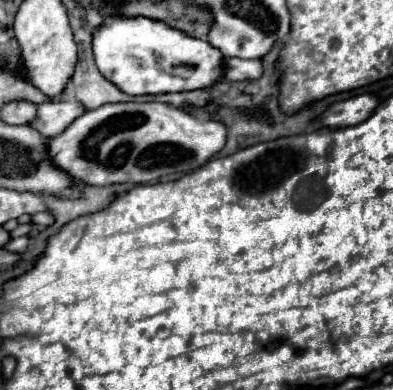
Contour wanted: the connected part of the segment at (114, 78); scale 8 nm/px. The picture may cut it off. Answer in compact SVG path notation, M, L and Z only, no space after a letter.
M113 16L109 24L101 24L93 32L93 56L99 72L107 76L121 92L127 94L165 94L165 92L183 92L183 90L197 90L211 86L223 74L221 62L225 60L223 54L213 48L207 40L199 40L179 32L177 28L167 26L161 20L151 18L127 18L127 16Z

